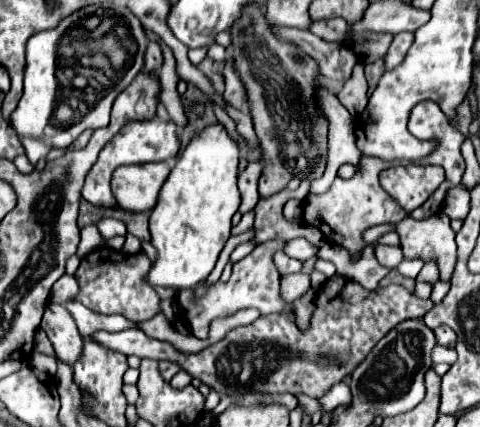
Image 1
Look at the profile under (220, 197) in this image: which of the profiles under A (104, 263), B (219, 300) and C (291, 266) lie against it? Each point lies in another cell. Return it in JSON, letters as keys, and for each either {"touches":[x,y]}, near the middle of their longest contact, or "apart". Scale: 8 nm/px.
{"A":{"touches":[145,275]},"B":{"touches":[184,290]},"C":"apart"}

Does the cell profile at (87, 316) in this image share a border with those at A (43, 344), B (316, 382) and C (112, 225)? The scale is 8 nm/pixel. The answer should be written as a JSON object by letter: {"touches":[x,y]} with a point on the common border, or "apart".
{"A":"apart","B":{"touches":[105,330]},"C":"apart"}

